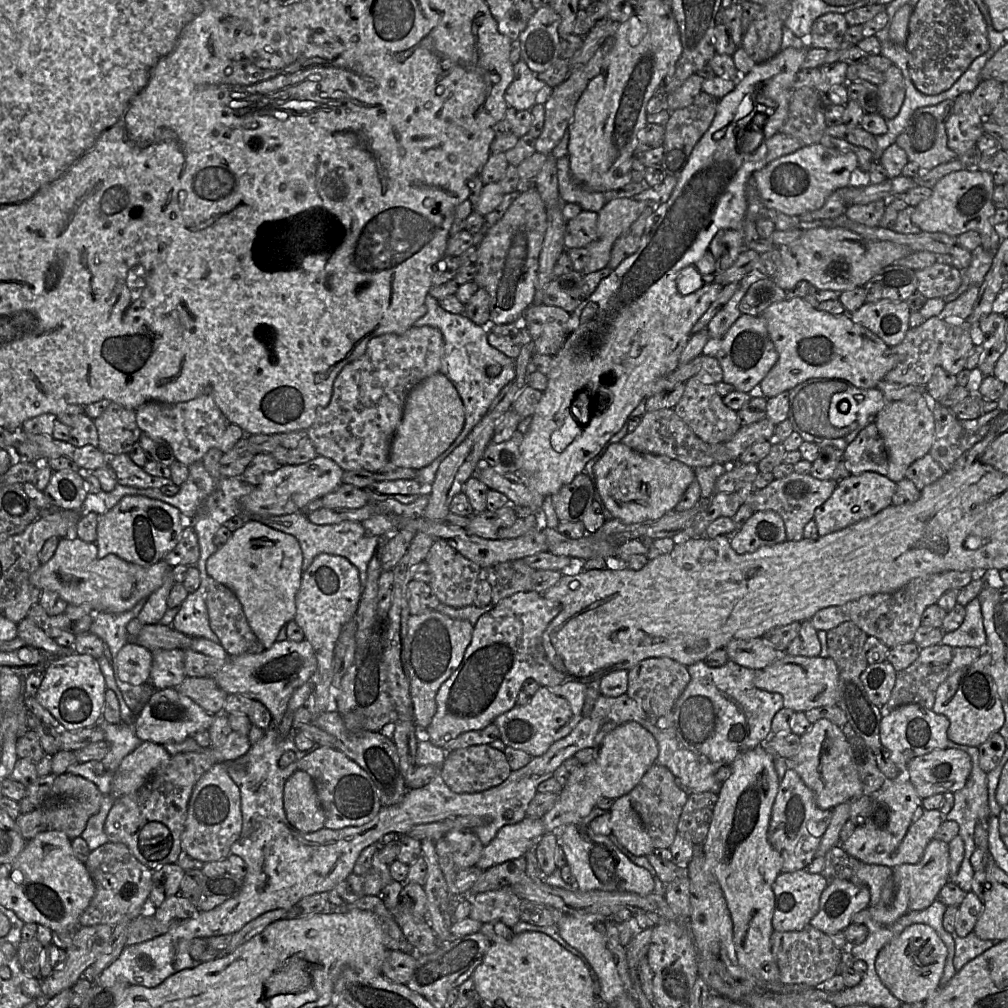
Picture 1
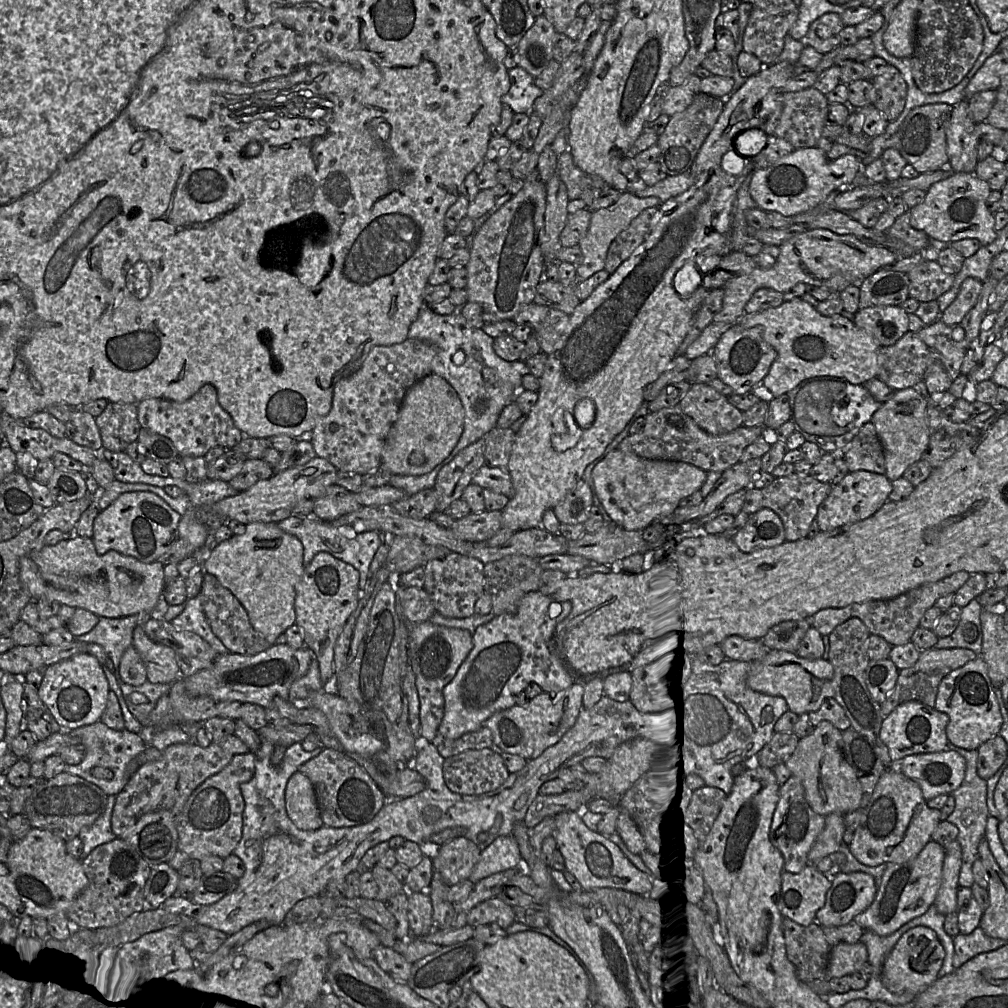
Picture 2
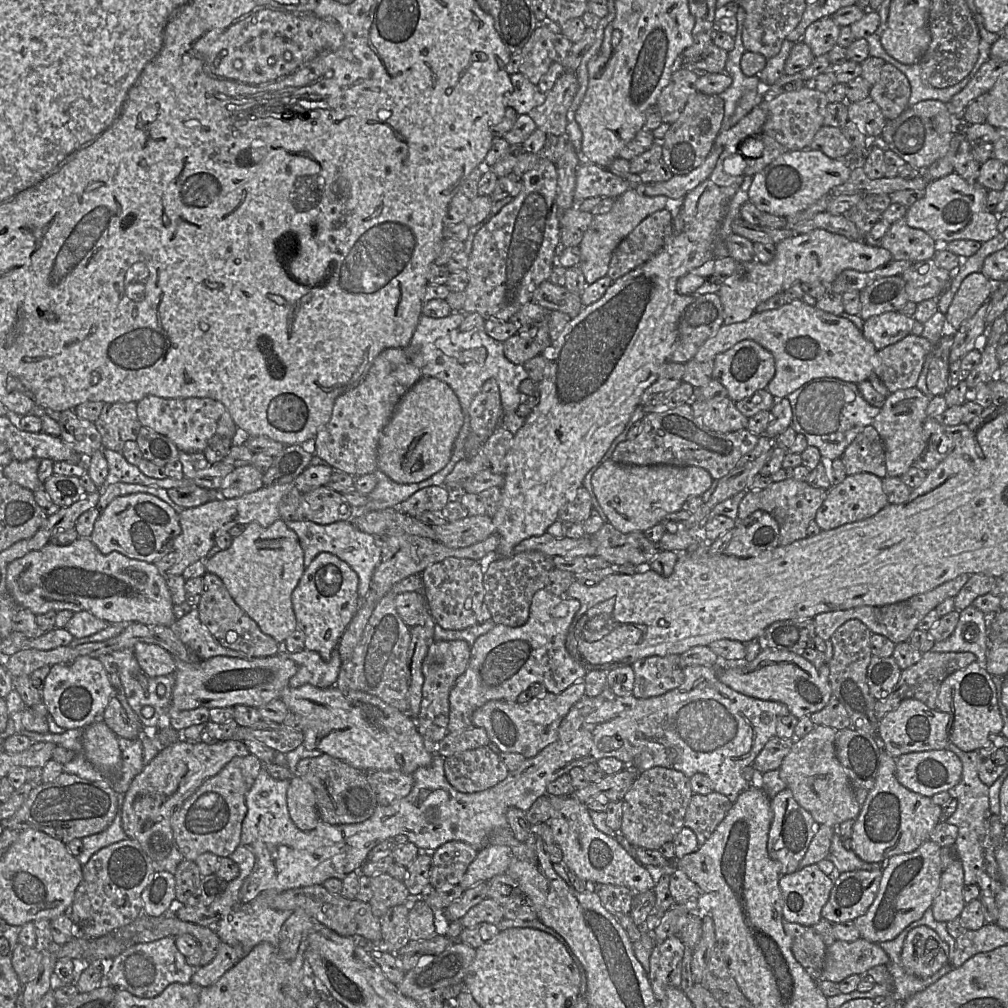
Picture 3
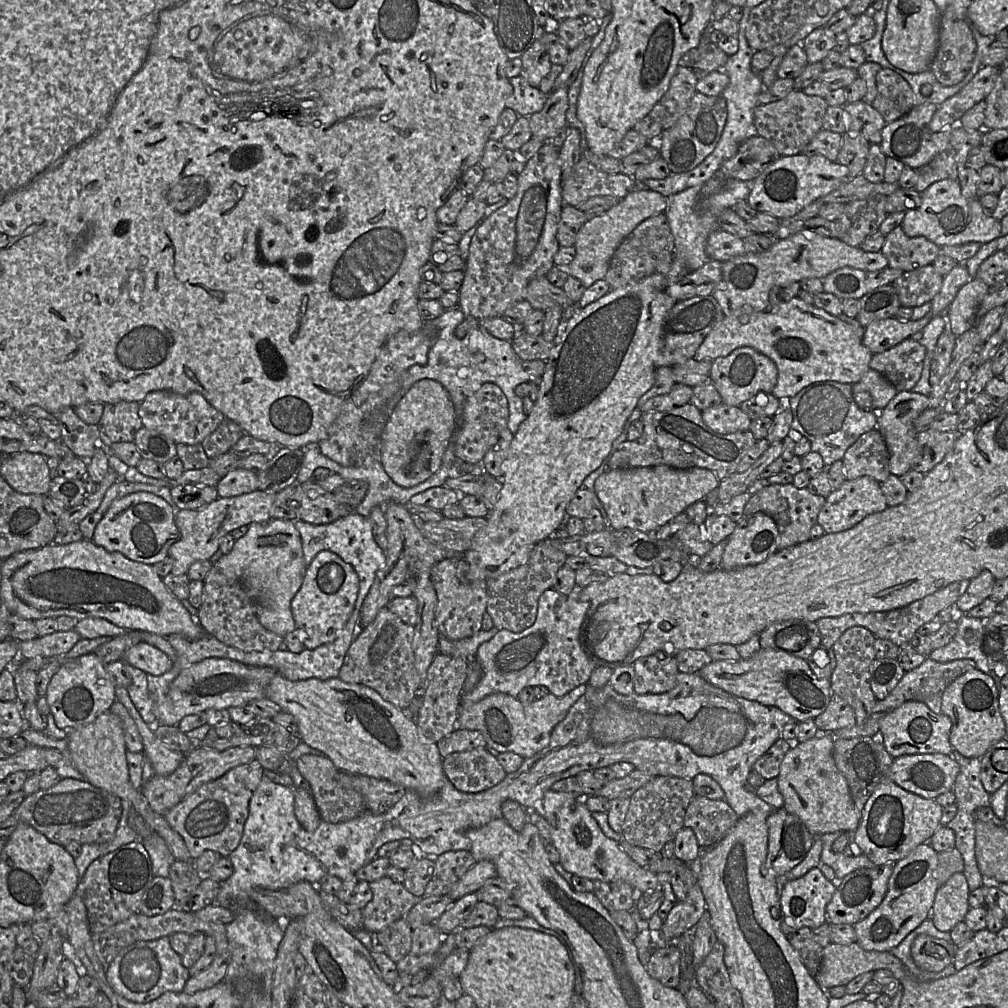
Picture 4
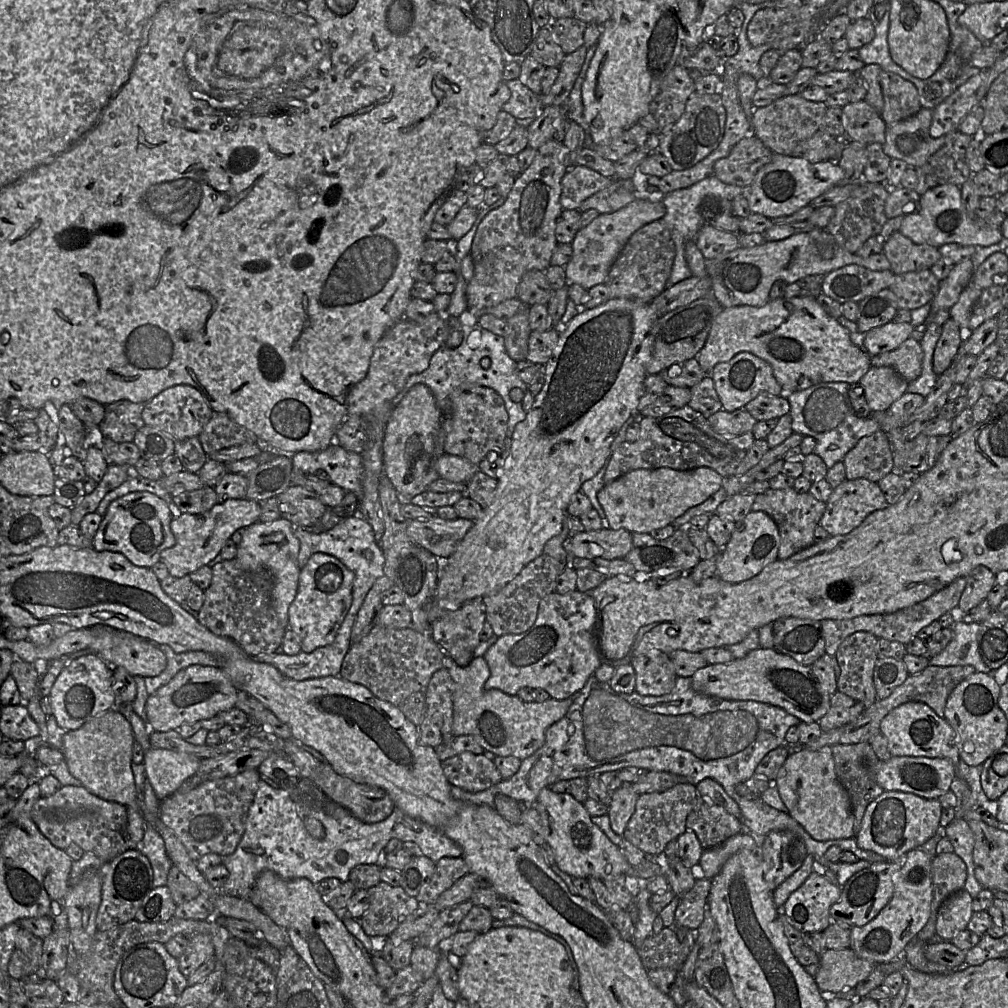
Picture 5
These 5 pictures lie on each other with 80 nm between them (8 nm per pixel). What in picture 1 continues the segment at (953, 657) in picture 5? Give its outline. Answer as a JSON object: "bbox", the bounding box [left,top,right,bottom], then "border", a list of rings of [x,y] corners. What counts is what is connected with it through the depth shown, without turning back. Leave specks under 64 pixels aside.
{"bbox":[941,598,986,648],"border":[[[974,598],[965,606],[962,624],[956,630],[944,633],[941,644],[953,647],[985,648],[986,633],[979,598]]]}

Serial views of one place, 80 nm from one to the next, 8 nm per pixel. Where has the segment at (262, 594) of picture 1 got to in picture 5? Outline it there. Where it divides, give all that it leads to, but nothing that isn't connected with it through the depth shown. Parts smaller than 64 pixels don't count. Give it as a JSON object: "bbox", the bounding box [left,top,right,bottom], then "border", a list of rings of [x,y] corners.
{"bbox":[236,517,301,629],"border":[[[281,517],[272,522],[258,521],[247,528],[237,545],[236,559],[247,571],[267,573],[271,576],[271,605],[281,625],[288,629],[288,610],[297,594],[301,570],[298,566],[300,542],[294,534],[295,527],[289,520]]]}

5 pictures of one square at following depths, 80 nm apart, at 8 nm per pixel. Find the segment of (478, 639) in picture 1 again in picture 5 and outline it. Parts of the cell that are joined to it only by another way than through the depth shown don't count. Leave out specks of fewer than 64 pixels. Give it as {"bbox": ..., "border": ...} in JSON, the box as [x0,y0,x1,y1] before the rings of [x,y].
{"bbox":[483,590,602,700],"border":[[[574,590],[559,594],[555,591],[546,595],[540,601],[537,618],[530,629],[499,637],[483,655],[490,668],[484,689],[498,689],[509,695],[517,695],[524,687],[543,689],[556,700],[564,700],[580,692],[588,678],[602,664],[595,648],[595,623],[595,600],[590,592]]]}

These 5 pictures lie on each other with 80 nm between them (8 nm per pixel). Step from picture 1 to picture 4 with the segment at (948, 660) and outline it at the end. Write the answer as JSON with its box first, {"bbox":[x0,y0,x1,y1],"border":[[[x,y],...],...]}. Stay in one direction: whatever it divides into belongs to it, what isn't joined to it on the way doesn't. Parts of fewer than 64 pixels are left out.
{"bbox":[831,656,976,739],"border":[[[929,656],[917,668],[905,672],[897,686],[883,700],[877,700],[871,714],[861,725],[836,730],[831,733],[833,739],[850,739],[855,737],[873,737],[879,739],[879,725],[882,718],[899,707],[906,701],[918,701],[925,703],[931,711],[941,714],[942,696],[945,689],[959,676],[967,671],[976,668],[976,663],[972,659],[959,659],[950,662],[940,663]]]}

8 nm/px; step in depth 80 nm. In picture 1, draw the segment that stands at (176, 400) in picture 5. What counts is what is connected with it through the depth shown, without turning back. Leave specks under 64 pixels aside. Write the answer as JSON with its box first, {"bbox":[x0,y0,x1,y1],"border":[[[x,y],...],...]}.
{"bbox":[135,386,245,466],"border":[[[210,386],[192,400],[175,404],[149,401],[140,405],[135,412],[137,425],[142,433],[166,441],[176,460],[186,466],[202,460],[212,448],[217,448],[222,453],[228,452],[245,436],[244,431],[231,423],[216,406]]]}

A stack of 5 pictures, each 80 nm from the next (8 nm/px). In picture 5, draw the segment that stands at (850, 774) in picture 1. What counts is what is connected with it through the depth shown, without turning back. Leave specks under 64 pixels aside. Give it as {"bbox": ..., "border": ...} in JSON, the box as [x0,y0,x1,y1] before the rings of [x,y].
{"bbox":[773,746,854,841],"border":[[[832,746],[818,750],[802,748],[789,753],[773,784],[789,815],[817,841],[848,839],[854,836],[854,815],[850,798],[837,778]]]}

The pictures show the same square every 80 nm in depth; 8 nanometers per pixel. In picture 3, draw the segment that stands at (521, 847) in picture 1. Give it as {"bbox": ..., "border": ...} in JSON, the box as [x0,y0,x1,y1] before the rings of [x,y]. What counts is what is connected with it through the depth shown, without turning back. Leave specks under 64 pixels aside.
{"bbox":[459,844,511,890],"border":[[[490,844],[478,851],[476,859],[469,865],[459,885],[467,890],[481,882],[489,881],[506,873],[511,862],[511,849],[505,845]]]}

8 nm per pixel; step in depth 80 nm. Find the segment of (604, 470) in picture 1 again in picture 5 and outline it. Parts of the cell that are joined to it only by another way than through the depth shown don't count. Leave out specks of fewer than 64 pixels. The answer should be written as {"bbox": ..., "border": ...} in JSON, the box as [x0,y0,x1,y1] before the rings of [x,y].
{"bbox":[597,467,723,533],"border":[[[709,467],[692,470],[636,469],[606,484],[598,492],[597,497],[611,529],[651,533],[671,524],[677,517],[704,502],[721,487],[723,477]]]}

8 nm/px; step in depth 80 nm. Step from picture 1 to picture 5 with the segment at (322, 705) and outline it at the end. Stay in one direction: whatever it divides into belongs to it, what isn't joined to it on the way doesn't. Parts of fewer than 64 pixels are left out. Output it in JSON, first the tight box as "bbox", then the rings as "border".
{"bbox":[288,553,355,652],"border":[[[314,553],[300,570],[297,594],[288,610],[288,629],[297,635],[302,652],[313,652],[334,641],[352,605],[354,581],[355,573],[326,553]]]}

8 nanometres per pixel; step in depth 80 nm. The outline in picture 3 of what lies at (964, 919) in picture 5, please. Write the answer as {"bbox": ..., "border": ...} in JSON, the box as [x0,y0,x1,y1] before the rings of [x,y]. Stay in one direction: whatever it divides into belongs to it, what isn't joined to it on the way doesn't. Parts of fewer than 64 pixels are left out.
{"bbox":[931,859,966,923],"border":[[[957,859],[942,871],[938,891],[931,905],[936,921],[947,923],[959,918],[966,905],[964,887],[963,866],[961,860]]]}

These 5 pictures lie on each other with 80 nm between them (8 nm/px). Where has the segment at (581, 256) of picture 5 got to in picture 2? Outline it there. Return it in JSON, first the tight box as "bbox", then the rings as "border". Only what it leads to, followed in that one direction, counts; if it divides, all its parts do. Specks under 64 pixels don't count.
{"bbox":[577,186,661,282],"border":[[[633,186],[630,188],[630,191],[622,192],[619,199],[612,205],[593,211],[588,232],[578,244],[584,259],[583,262],[577,266],[577,282],[584,281],[596,272],[605,269],[607,252],[612,241],[625,230],[631,221],[643,210],[650,207],[659,207],[660,204],[661,201],[657,197],[640,198],[636,196]]]}

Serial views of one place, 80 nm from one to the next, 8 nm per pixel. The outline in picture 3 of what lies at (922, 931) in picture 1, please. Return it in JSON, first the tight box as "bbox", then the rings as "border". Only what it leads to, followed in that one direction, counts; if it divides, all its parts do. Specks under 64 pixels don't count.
{"bbox":[901,926,949,978],"border":[[[928,926],[912,929],[904,940],[901,963],[908,974],[927,978],[948,961],[949,947]]]}

